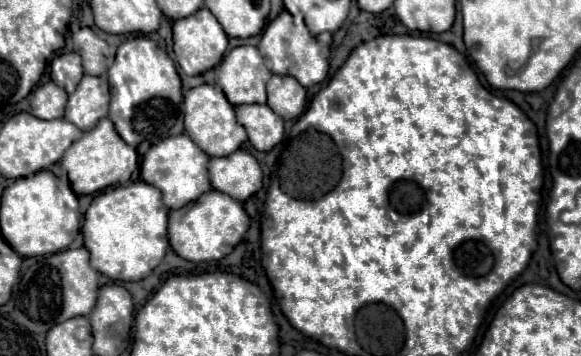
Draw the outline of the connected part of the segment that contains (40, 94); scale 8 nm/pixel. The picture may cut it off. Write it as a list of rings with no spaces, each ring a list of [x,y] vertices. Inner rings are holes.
[[[46,82],[32,92],[32,100],[30,100],[32,114],[42,120],[62,118],[66,100],[68,100],[68,94],[64,88],[58,88],[54,82]]]

